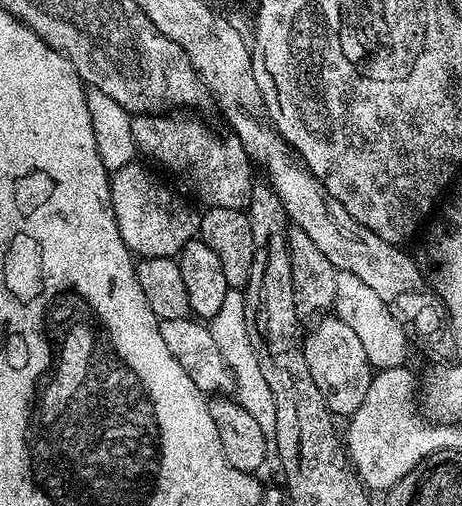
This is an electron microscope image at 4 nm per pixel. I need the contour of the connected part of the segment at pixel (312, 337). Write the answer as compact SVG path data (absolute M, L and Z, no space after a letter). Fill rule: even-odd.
M325 314L314 324L317 325L313 329L310 327L305 334L307 370L311 370L311 378L315 378L315 386L319 386L319 394L323 394L334 417L348 418L359 410L359 406L363 406L375 369L369 365L355 330L351 330L347 322L340 320L336 314Z

